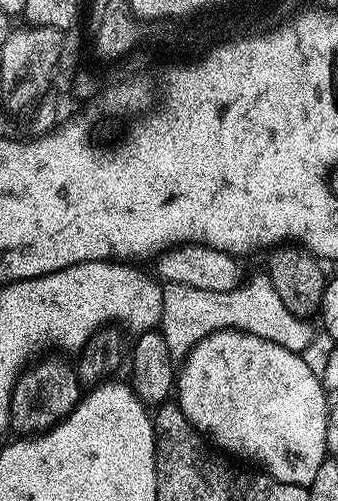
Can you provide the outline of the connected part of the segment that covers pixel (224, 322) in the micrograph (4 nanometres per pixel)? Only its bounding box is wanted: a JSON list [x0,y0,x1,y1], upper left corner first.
[158,272,312,360]

